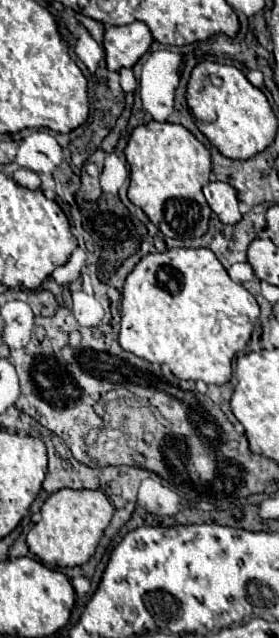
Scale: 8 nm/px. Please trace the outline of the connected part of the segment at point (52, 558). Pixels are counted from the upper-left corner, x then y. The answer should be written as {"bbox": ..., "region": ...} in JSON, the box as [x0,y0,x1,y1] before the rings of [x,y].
{"bbox":[27,489,113,567],"region":[[[59,489],[41,507],[41,521],[27,533],[27,547],[43,563],[53,567],[83,565],[95,553],[99,539],[113,517],[113,505],[101,491]]]}

